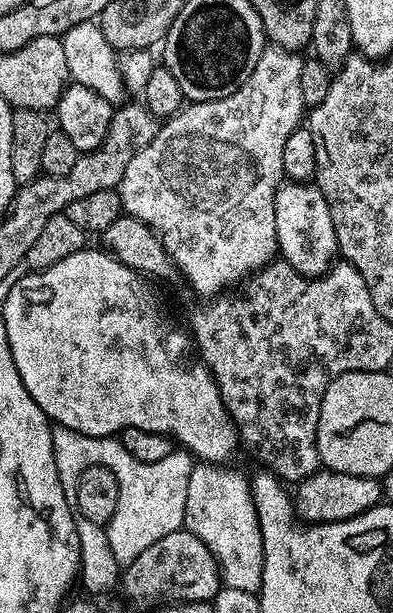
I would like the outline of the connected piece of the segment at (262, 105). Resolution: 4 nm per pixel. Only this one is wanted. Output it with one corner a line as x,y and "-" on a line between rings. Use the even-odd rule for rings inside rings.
278,48
264,49
251,75
234,87
232,92
235,93
229,94
225,98
216,97
214,99
213,104
216,110
213,110
213,114
216,114
216,124
213,124
213,128
209,128
209,132
215,137
225,137
228,141
239,142
249,148
256,147
259,150
259,163
282,163
285,140
289,140
289,136
294,130
300,129
299,117
303,118
305,114
305,107
301,100
301,68
303,64
304,59
298,53

